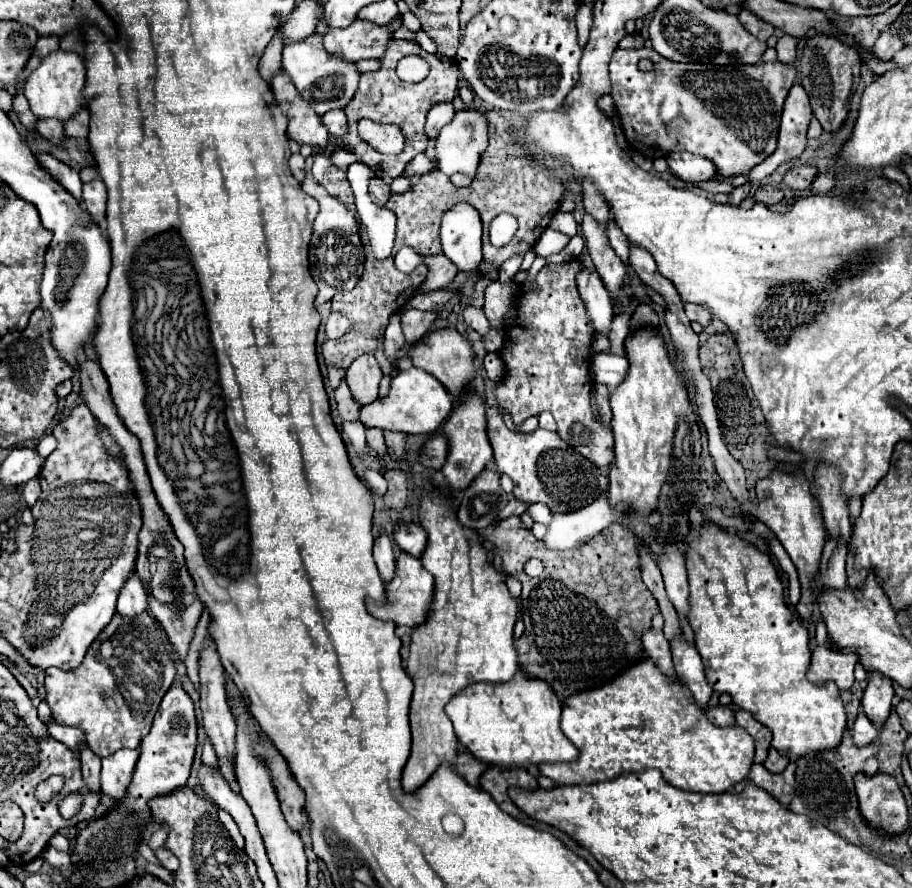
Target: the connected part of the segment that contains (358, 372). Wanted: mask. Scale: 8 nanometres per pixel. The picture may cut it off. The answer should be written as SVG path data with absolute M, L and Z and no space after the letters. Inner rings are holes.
M361 355L347 369L345 381L351 389L353 399L359 405L369 405L369 403L377 401L377 397L379 397L381 377L383 377L383 373L379 369L377 359L373 355Z

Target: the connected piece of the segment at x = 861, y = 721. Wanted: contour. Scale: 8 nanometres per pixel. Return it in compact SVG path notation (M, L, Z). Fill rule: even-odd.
M861 711L855 719L855 725L853 725L853 739L855 739L855 745L869 745L873 739L877 737L877 727L869 721L869 717Z

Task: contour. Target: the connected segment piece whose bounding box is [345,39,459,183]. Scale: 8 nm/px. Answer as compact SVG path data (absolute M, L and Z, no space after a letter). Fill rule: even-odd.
M393 39L389 43L389 49L385 53L385 57L381 59L383 67L379 71L371 71L371 73L363 73L361 81L359 81L359 89L353 97L353 101L345 107L345 115L349 119L349 133L345 135L345 141L355 147L355 155L373 169L373 173L383 179L385 183L391 183L395 177L399 177L405 169L405 165L417 155L423 153L427 149L427 135L425 135L425 117L427 111L435 105L435 103L449 103L453 101L455 93L457 93L457 79L459 79L459 67L457 63L451 59L439 59L437 55L429 55L425 53L417 43L409 43L409 41L397 41ZM405 55L421 55L423 59L429 61L431 65L431 73L427 77L427 81L421 81L417 85L413 83L405 83L395 75L395 67L397 61ZM361 119L371 119L375 123L393 123L399 125L403 135L405 135L405 149L399 155L381 155L377 153L373 147L369 147L365 141L359 139L357 135L357 123Z

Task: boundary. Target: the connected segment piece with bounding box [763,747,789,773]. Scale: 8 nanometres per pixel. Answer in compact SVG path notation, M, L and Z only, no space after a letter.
M769 749L769 757L767 757L767 761L763 763L765 765L765 769L769 769L771 773L781 773L785 767L787 767L787 763L789 763L789 759L787 757L781 757L779 753L777 753L777 749Z

